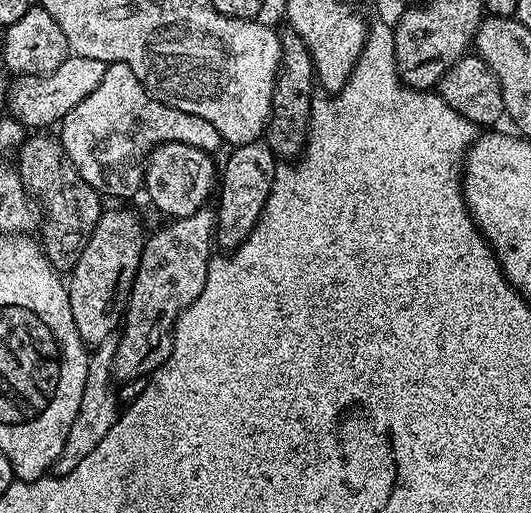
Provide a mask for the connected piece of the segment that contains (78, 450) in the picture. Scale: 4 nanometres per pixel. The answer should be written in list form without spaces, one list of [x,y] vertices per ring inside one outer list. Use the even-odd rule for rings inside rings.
[[[116,335],[109,336],[102,344],[96,345],[92,349],[87,366],[87,382],[83,390],[83,402],[79,402],[79,414],[75,414],[75,422],[71,422],[71,430],[67,430],[67,442],[63,442],[63,450],[52,466],[52,471],[58,476],[71,474],[71,470],[75,470],[75,466],[79,466],[79,462],[83,462],[83,458],[87,458],[87,454],[91,454],[91,450],[95,450],[95,446],[99,446],[99,442],[103,442],[107,430],[111,430],[114,420],[118,419],[119,405],[115,388],[114,385],[109,385],[115,380],[113,359],[116,349]]]

